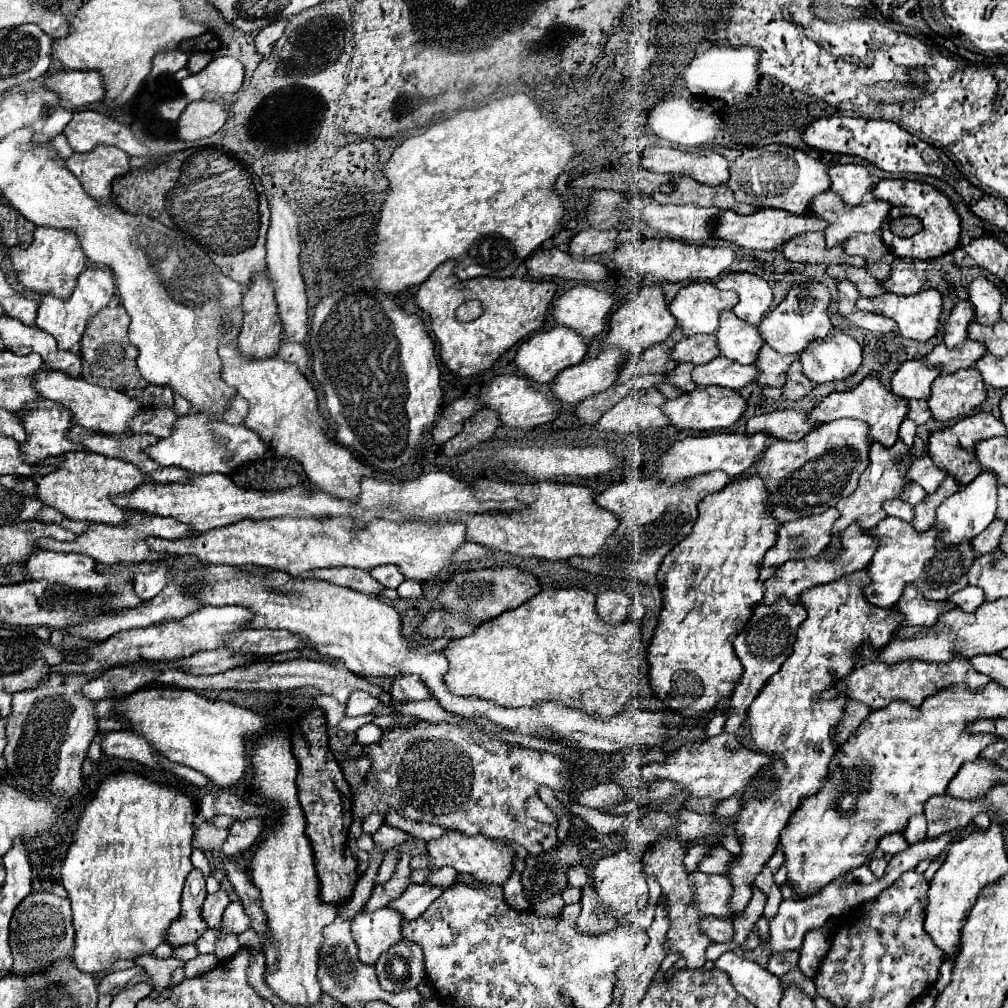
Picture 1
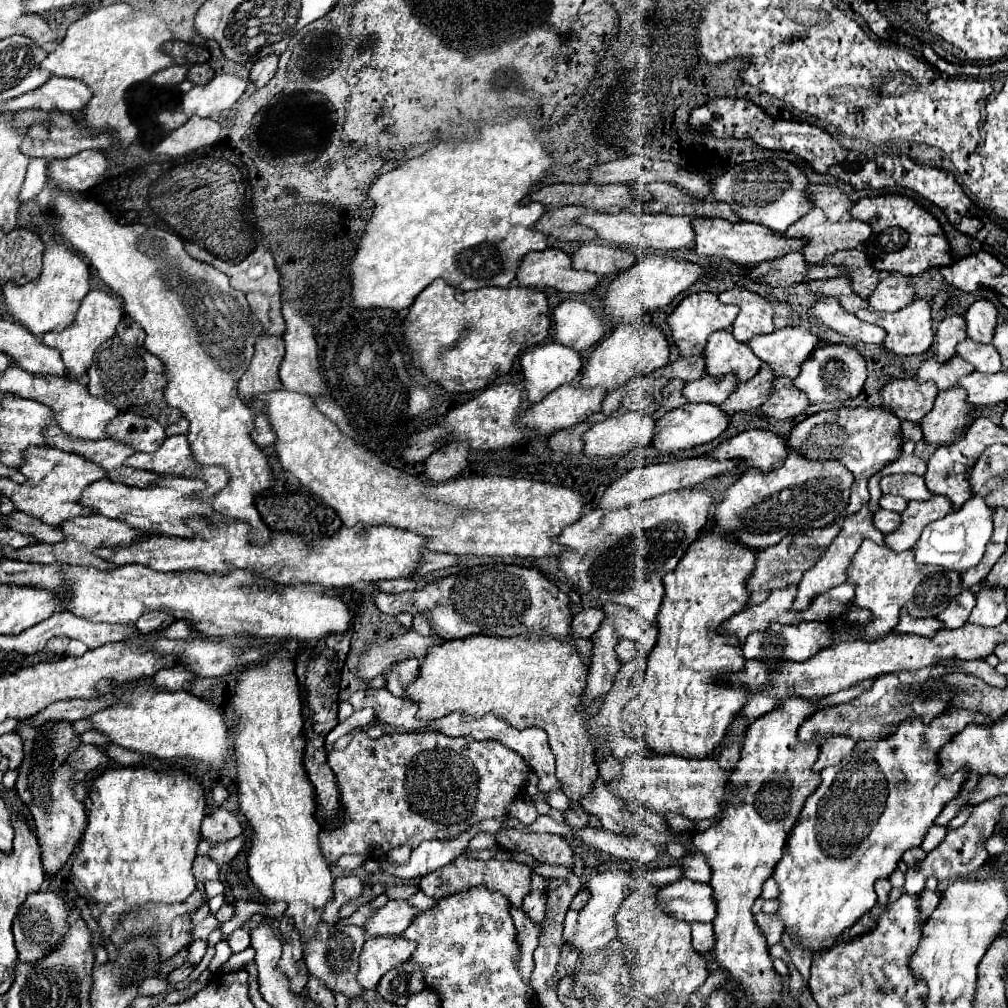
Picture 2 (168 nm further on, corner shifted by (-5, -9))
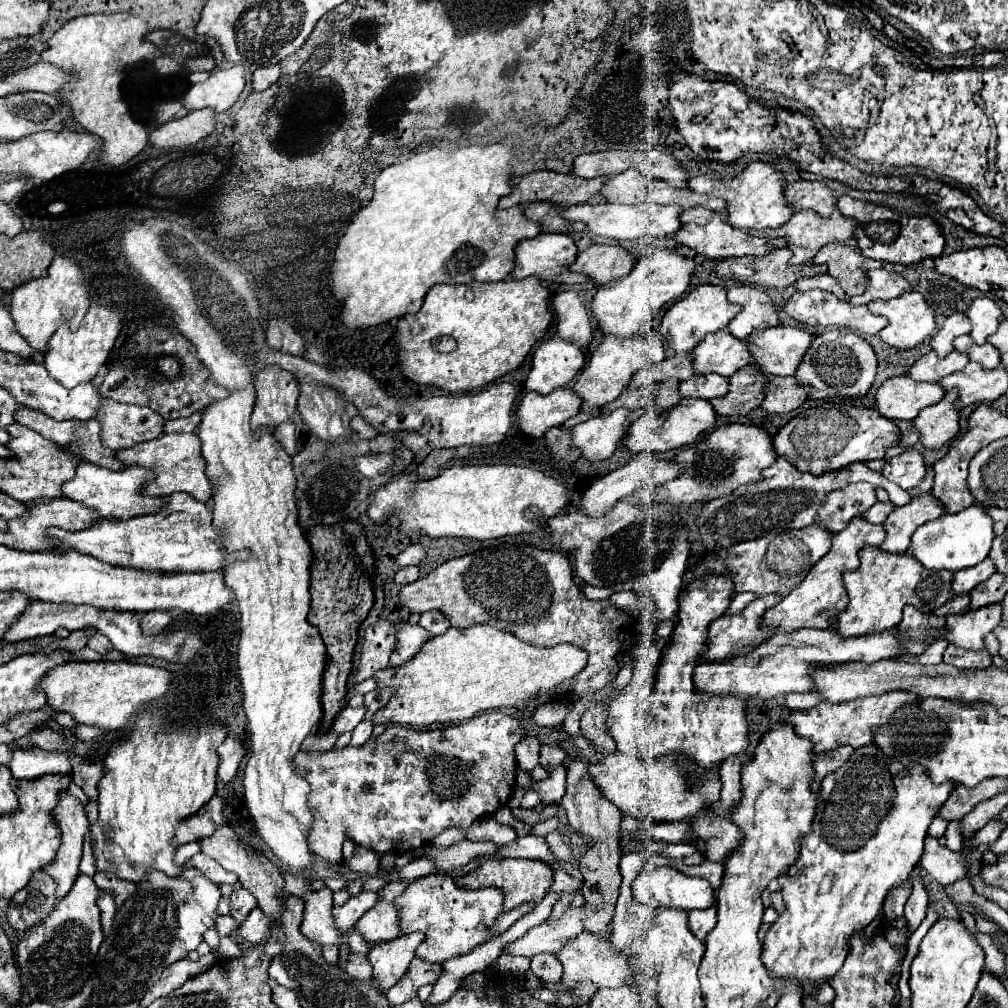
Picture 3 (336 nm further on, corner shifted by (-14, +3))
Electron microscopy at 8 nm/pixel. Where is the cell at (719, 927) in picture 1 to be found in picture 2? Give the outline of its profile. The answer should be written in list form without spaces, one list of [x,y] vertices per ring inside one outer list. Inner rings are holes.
[[[693,923],[691,925],[691,935],[693,935],[693,949],[701,955],[709,953],[713,943],[715,943],[715,933],[711,923]]]

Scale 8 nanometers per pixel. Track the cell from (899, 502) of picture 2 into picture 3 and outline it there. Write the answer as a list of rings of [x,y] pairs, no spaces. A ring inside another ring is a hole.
[[[778,457],[776,463],[766,469],[764,479],[742,485],[742,487],[734,489],[730,495],[708,501],[702,507],[702,511],[696,519],[696,525],[698,525],[700,537],[702,537],[704,549],[706,551],[722,549],[722,547],[736,545],[740,541],[764,537],[768,533],[780,533],[780,531],[786,531],[786,529],[808,527],[810,523],[816,521],[818,509],[824,503],[828,493],[844,489],[846,485],[858,483],[858,481],[868,481],[874,487],[885,489],[890,501],[896,507],[900,507],[900,505],[904,505],[911,500],[908,491],[890,483],[886,477],[882,477],[882,473],[876,473],[876,471],[868,469],[864,463],[854,463],[854,465],[848,465],[846,469],[838,469],[834,473],[812,475],[812,473],[798,471],[790,461],[786,461],[786,457]]]

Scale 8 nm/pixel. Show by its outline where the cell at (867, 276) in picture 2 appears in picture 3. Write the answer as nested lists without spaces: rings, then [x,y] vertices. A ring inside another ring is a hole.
[[[854,241],[824,245],[814,257],[814,263],[826,263],[828,273],[840,281],[848,297],[860,295],[866,289],[864,257]]]

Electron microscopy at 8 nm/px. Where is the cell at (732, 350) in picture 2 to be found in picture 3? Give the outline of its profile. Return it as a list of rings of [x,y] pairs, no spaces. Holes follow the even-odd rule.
[[[722,329],[706,335],[706,339],[692,351],[692,363],[696,373],[718,373],[732,377],[738,369],[752,365],[750,347],[746,339],[738,339]]]

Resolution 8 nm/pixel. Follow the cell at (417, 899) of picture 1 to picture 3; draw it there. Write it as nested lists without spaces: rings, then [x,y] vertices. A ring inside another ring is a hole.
[[[380,899],[370,911],[360,917],[356,927],[370,945],[396,939],[400,933],[400,911],[394,903]]]

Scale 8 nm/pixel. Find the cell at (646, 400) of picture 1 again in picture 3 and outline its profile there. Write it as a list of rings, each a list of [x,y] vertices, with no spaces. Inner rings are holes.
[[[620,407],[610,415],[592,417],[572,429],[572,443],[582,449],[582,455],[590,461],[602,461],[612,457],[616,447],[626,437],[626,417],[630,409]]]

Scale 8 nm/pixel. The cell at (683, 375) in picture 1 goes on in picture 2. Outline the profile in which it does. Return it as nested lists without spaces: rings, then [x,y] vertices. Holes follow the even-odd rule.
[[[671,379],[671,381],[665,385],[665,389],[663,389],[663,407],[665,407],[667,411],[685,405],[685,399],[683,399],[683,393],[681,393],[683,387],[685,387],[685,383],[683,383],[681,379]]]

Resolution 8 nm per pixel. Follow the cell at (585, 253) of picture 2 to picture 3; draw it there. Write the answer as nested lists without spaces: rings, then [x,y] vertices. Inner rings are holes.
[[[592,243],[588,249],[578,253],[576,261],[570,265],[572,271],[586,273],[598,283],[608,283],[620,277],[626,277],[634,267],[632,255],[618,245],[600,245]]]

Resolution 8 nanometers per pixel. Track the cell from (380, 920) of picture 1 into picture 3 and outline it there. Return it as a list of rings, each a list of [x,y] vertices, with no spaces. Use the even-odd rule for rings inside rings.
[[[408,933],[372,945],[368,951],[368,961],[374,969],[374,981],[384,991],[390,989],[406,973],[410,961],[414,959],[414,951],[422,941],[424,933]]]

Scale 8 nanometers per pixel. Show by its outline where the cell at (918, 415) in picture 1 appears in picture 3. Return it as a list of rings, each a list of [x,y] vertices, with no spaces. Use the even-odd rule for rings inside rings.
[[[898,421],[898,427],[902,431],[902,437],[900,437],[900,445],[902,447],[912,447],[918,443],[918,429],[914,429],[914,423],[912,421]]]

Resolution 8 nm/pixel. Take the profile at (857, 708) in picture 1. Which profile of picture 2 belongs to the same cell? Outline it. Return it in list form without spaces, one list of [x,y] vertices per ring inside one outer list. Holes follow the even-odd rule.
[[[831,737],[829,741],[825,741],[825,745],[821,745],[821,753],[817,763],[813,765],[813,771],[823,771],[829,765],[837,765],[837,761],[841,761],[853,747],[855,743],[845,737]]]

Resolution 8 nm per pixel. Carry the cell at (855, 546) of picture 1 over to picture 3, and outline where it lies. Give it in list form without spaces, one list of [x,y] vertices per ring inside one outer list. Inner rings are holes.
[[[772,593],[772,595],[766,595],[766,597],[758,597],[744,611],[740,611],[736,615],[722,615],[716,621],[712,621],[710,627],[708,627],[708,651],[702,655],[702,659],[704,661],[720,661],[724,657],[732,657],[734,653],[742,653],[744,647],[752,647],[752,645],[764,641],[768,637],[770,629],[766,629],[762,625],[762,617],[770,607],[774,607],[782,599],[784,599],[782,593]]]

